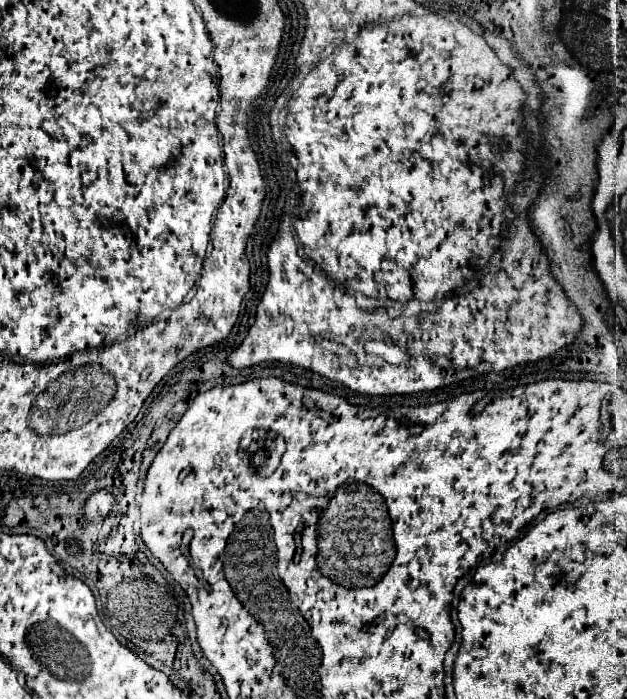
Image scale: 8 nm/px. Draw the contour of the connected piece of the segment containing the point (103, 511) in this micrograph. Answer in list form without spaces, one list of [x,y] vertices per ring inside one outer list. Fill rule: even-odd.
[[[98,490],[98,492],[94,492],[94,494],[88,498],[86,506],[84,506],[84,516],[86,516],[86,520],[90,520],[90,522],[100,522],[100,520],[110,512],[112,504],[114,504],[112,492],[108,492],[108,490]]]

